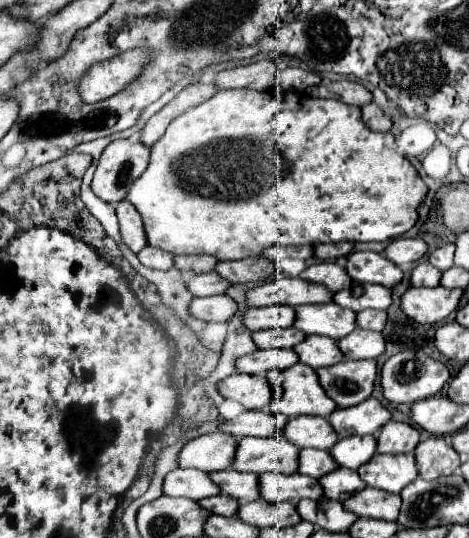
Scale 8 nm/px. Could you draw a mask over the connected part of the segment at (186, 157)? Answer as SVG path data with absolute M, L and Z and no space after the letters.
M273 87L269 91L257 93L247 89L227 89L217 91L205 103L179 115L165 131L165 135L151 147L151 161L145 173L133 183L127 201L135 205L145 223L147 241L151 247L163 249L171 255L213 255L219 261L257 257L273 245L319 245L319 243L339 243L349 241L391 241L407 233L417 221L417 207L425 199L427 185L415 171L415 167L399 153L395 137L391 131L375 133L363 127L359 119L359 107L347 107L337 99L313 99L305 93L283 91Z

